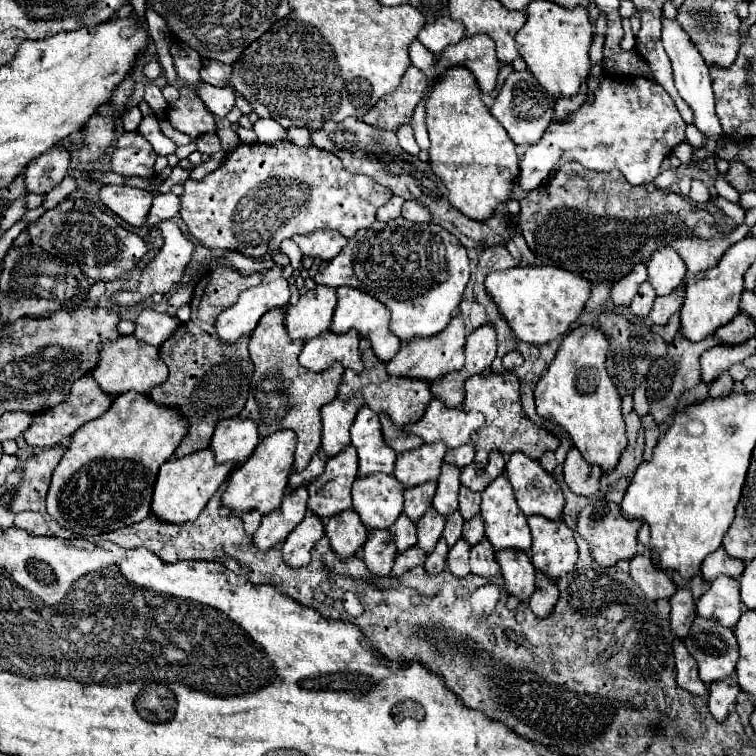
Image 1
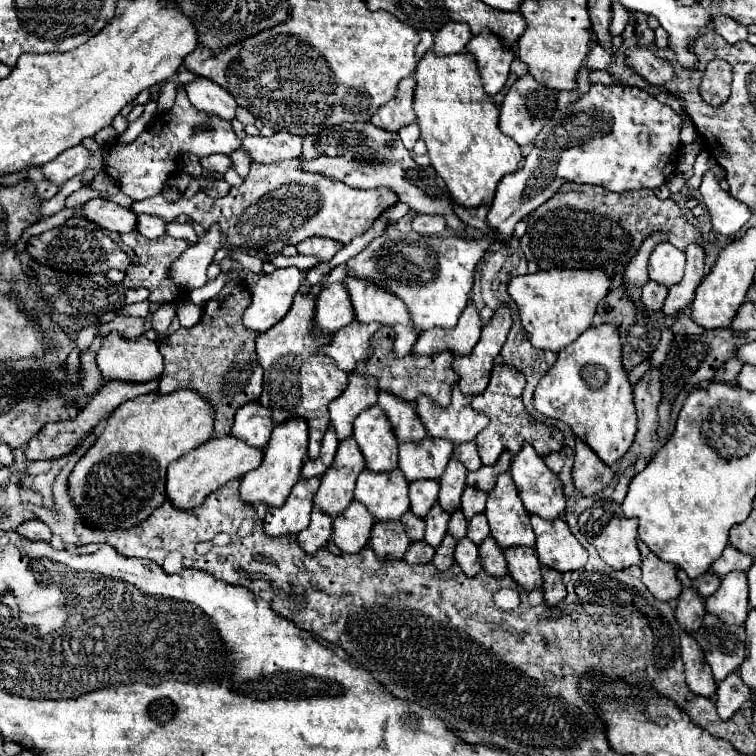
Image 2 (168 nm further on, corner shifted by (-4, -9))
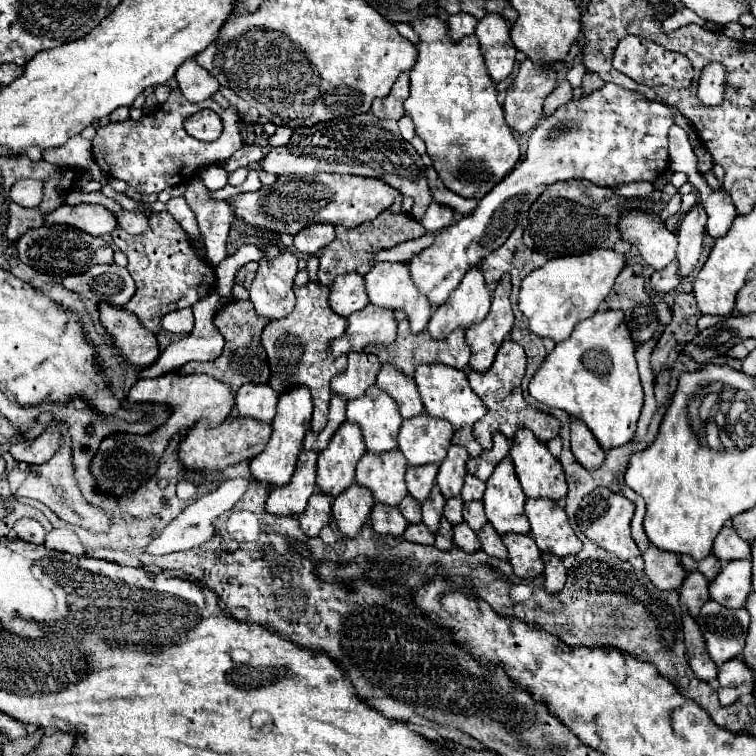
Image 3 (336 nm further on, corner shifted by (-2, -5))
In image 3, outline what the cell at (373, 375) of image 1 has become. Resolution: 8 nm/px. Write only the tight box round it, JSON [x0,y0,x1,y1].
[370,311,470,377]

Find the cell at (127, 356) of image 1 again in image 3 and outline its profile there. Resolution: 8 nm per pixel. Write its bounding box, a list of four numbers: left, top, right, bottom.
[100,303,160,367]

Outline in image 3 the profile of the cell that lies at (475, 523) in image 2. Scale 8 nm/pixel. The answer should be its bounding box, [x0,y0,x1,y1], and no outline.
[464,501,488,531]

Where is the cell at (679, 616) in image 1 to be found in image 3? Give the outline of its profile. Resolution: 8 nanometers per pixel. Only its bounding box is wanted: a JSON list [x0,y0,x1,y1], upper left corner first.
[680,571,710,619]

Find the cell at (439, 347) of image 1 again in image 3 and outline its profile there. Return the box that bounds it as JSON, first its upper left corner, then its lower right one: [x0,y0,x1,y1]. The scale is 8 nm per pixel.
[426,267,490,339]

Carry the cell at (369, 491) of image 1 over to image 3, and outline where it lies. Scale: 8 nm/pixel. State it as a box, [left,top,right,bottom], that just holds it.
[356,449,408,507]

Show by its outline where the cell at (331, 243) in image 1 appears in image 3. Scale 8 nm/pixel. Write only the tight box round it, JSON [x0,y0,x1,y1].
[294,223,334,255]

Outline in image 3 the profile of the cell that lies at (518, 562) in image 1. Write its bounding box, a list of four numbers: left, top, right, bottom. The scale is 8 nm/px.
[502,533,544,579]

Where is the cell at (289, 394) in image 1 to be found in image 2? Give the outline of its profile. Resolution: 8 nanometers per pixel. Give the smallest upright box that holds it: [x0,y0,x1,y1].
[256,293,348,457]

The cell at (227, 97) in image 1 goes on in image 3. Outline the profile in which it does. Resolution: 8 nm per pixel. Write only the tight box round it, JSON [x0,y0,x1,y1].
[176,59,220,103]

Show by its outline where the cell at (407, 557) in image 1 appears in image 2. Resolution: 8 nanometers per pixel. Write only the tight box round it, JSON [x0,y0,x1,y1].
[404,541,434,565]

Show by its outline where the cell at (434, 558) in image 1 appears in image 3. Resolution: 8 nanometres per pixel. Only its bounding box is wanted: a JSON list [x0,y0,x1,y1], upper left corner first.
[434,519,454,551]

